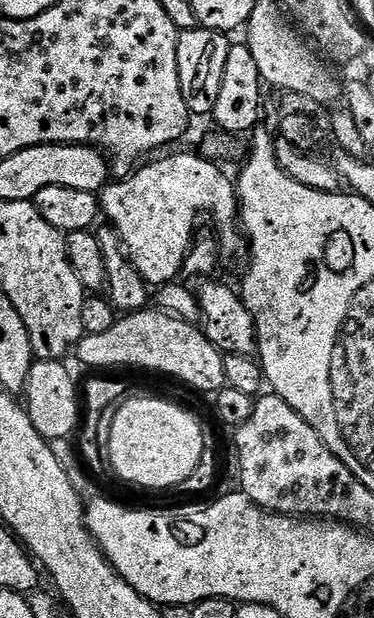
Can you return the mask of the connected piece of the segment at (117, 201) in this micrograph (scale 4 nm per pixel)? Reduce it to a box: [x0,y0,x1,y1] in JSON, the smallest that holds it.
[98,153,238,289]

